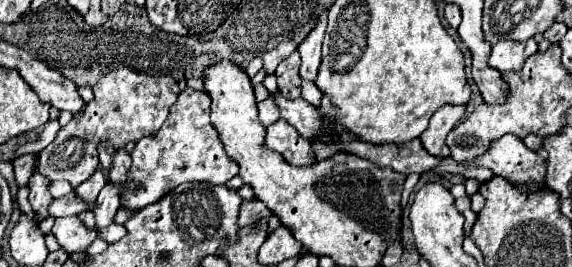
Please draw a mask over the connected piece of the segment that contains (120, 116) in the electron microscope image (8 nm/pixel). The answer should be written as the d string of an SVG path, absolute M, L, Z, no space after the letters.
M115 69L97 85L93 85L95 99L87 103L73 119L59 129L57 137L41 151L39 167L49 179L65 179L79 187L99 169L99 145L109 143L123 149L127 143L137 143L147 135L155 135L169 115L171 105L179 97L177 81L169 75L145 75L131 69Z

